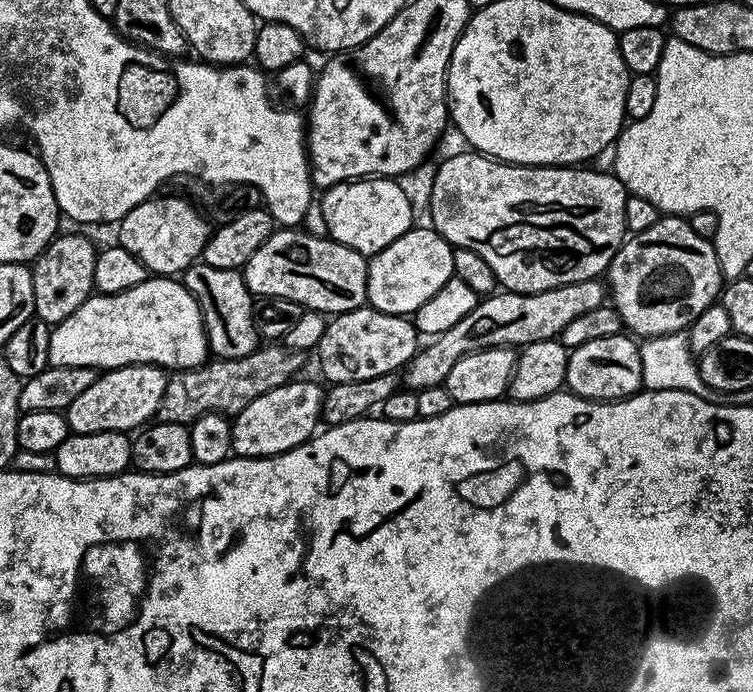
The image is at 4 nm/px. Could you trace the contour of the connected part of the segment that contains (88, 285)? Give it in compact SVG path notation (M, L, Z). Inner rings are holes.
M72 232L69 236L57 235L43 252L31 261L32 281L34 282L35 319L44 320L50 326L61 324L78 306L86 303L94 292L94 262L97 245L92 245L84 236Z

